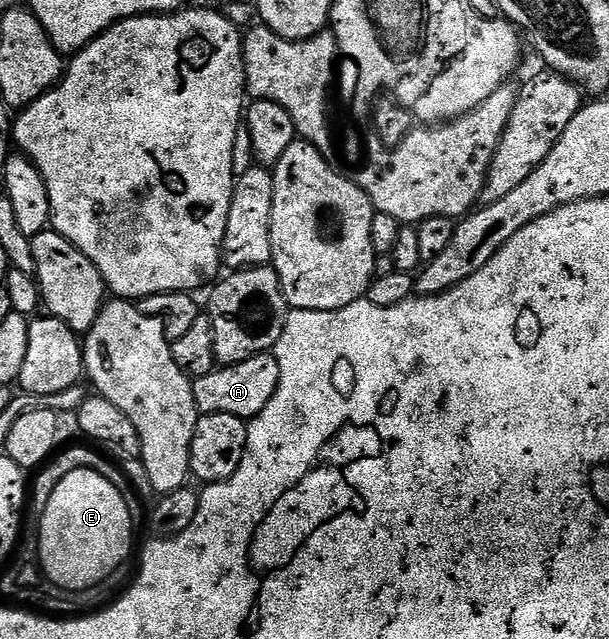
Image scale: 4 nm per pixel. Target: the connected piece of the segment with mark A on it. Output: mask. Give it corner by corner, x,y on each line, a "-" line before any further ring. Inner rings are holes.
273,352
261,353
239,365
215,367
208,375
193,378
192,384
199,414
219,413
249,419
260,415
260,411
268,407
268,401
272,399
272,395
276,395
276,389
280,387
280,363
276,363

